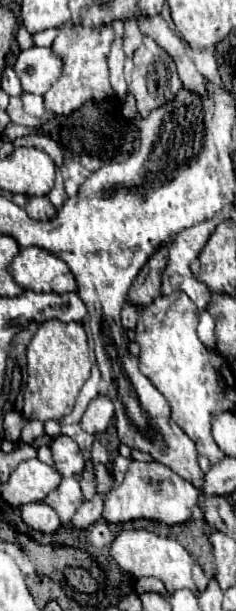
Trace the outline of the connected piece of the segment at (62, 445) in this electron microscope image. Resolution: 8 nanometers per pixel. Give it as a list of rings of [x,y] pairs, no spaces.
[[[64,434],[56,436],[56,438],[43,436],[42,438],[36,439],[32,447],[37,450],[43,443],[48,444],[48,448],[52,450],[54,466],[56,466],[56,470],[58,470],[62,476],[66,476],[66,478],[68,478],[68,476],[76,476],[76,474],[84,468],[82,450],[80,450],[80,446],[78,446],[72,438],[68,438],[68,436],[64,436]]]

